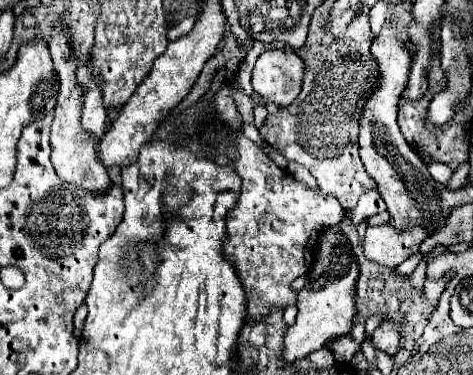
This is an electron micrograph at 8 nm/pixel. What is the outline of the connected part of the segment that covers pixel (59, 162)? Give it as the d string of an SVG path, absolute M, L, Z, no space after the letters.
M53 32L51 42L49 42L49 52L53 58L53 68L59 76L59 94L57 94L57 106L53 110L53 124L51 124L51 148L53 148L51 162L55 166L57 176L63 182L81 186L83 190L95 196L101 196L111 188L111 180L109 180L107 170L103 170L103 164L95 160L95 148L99 144L99 138L83 136L83 130L79 128L79 86L75 78L77 62L67 44L65 32Z

